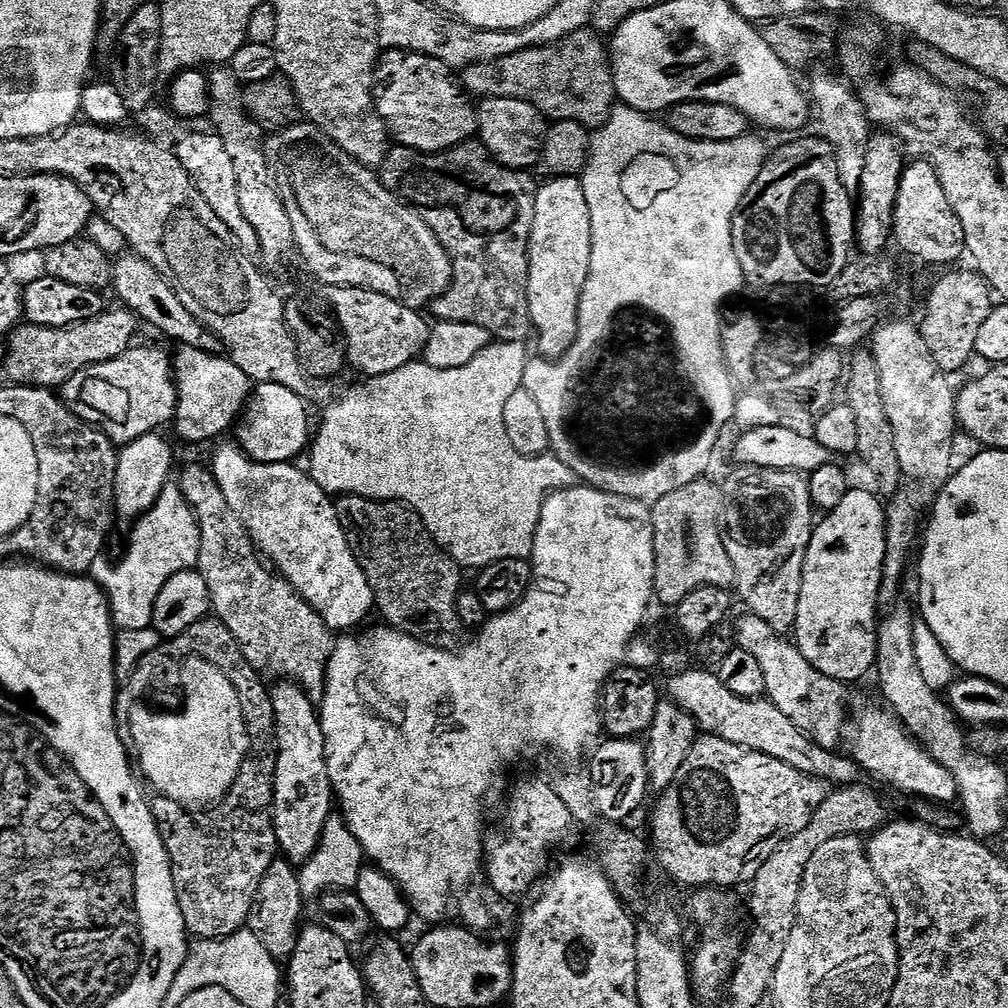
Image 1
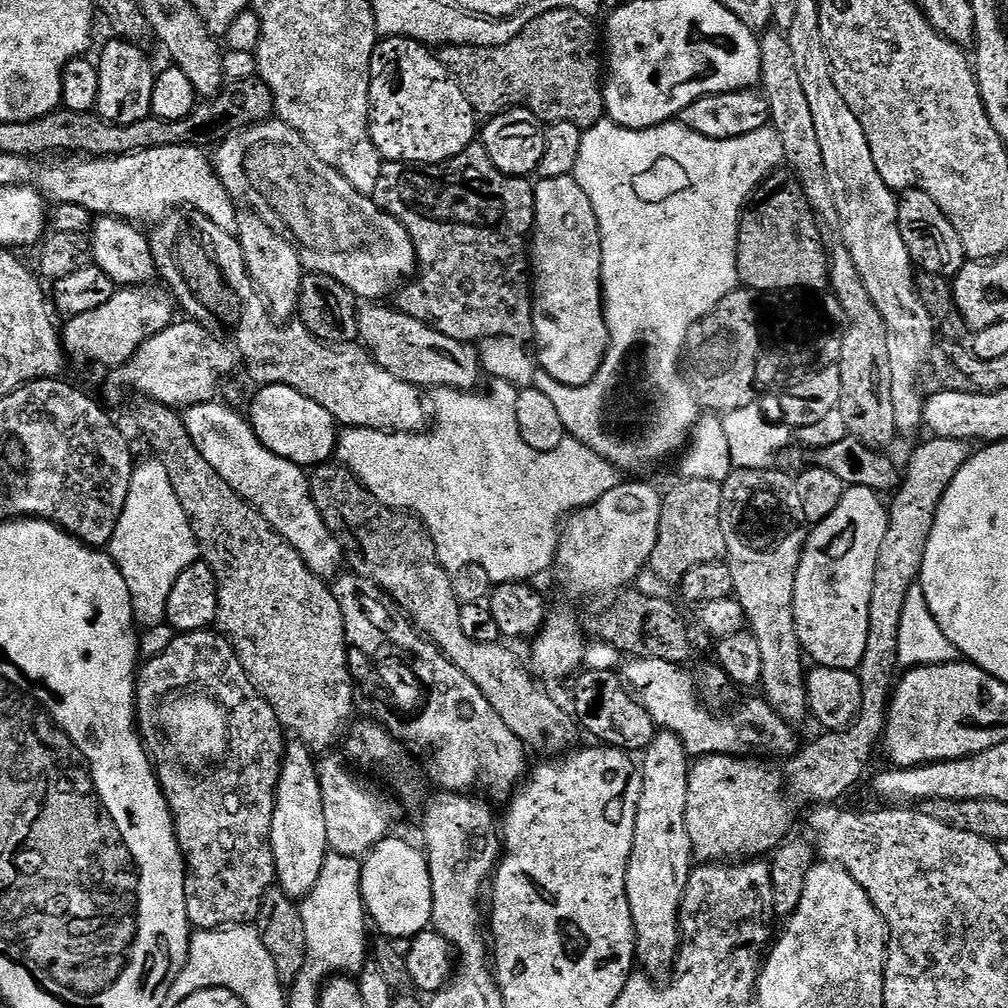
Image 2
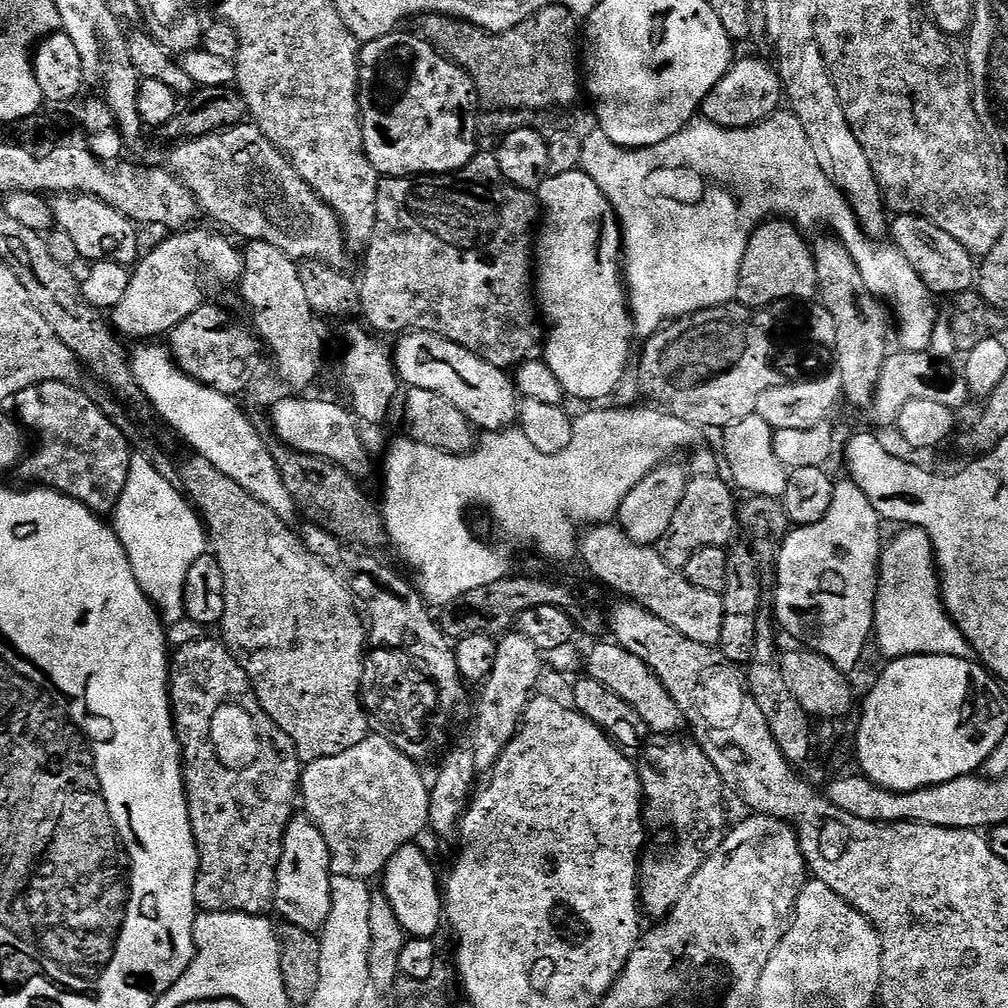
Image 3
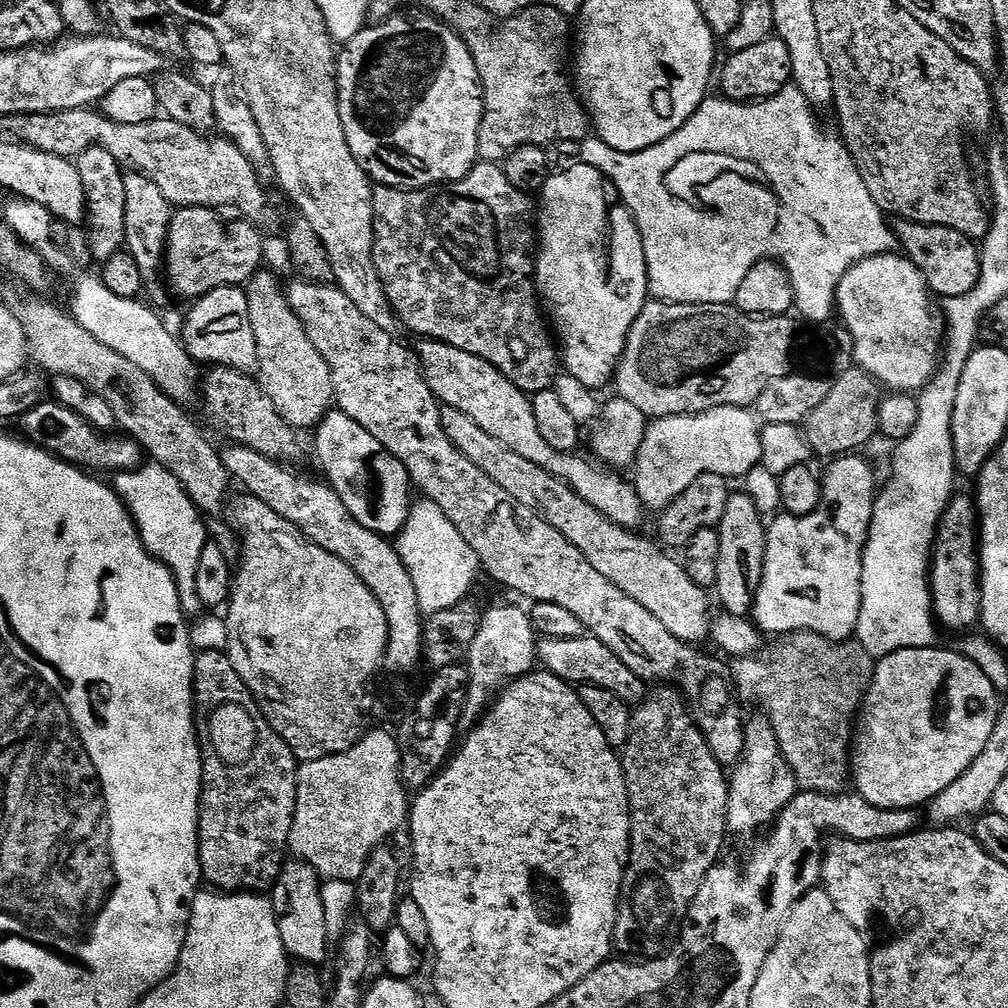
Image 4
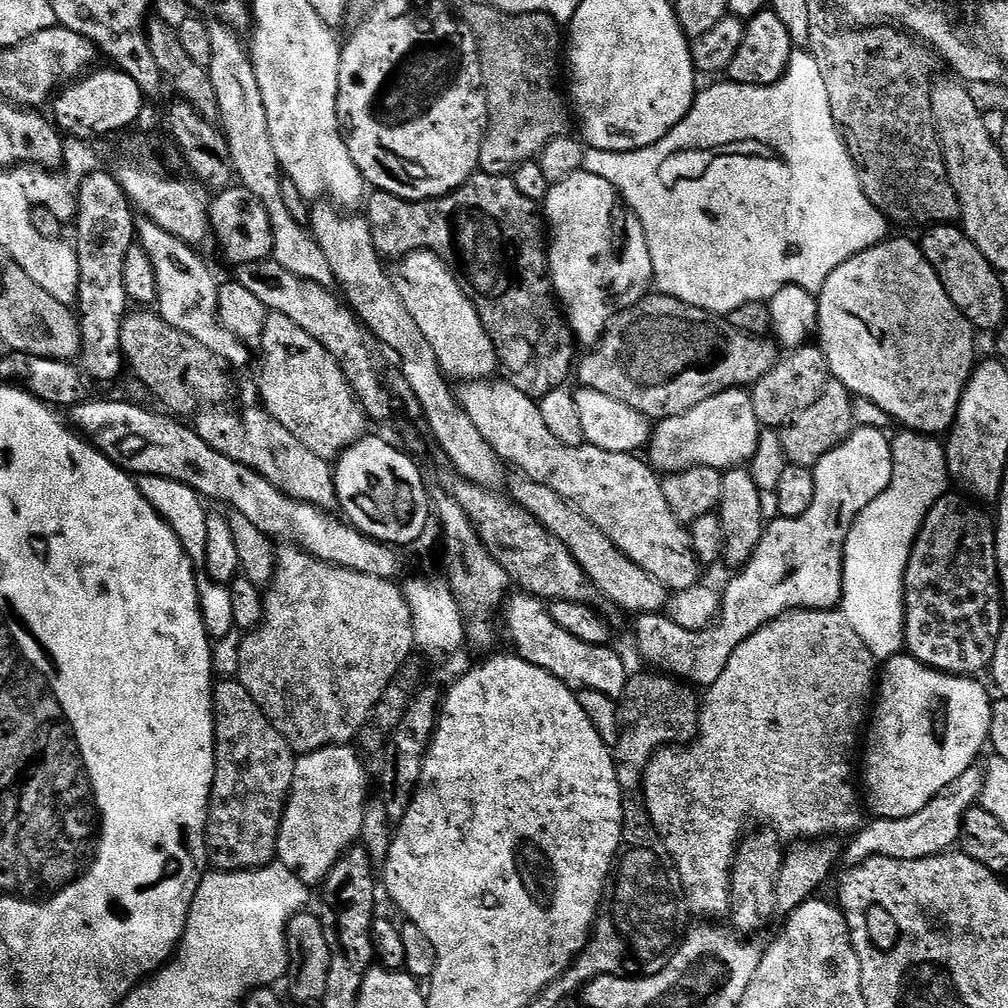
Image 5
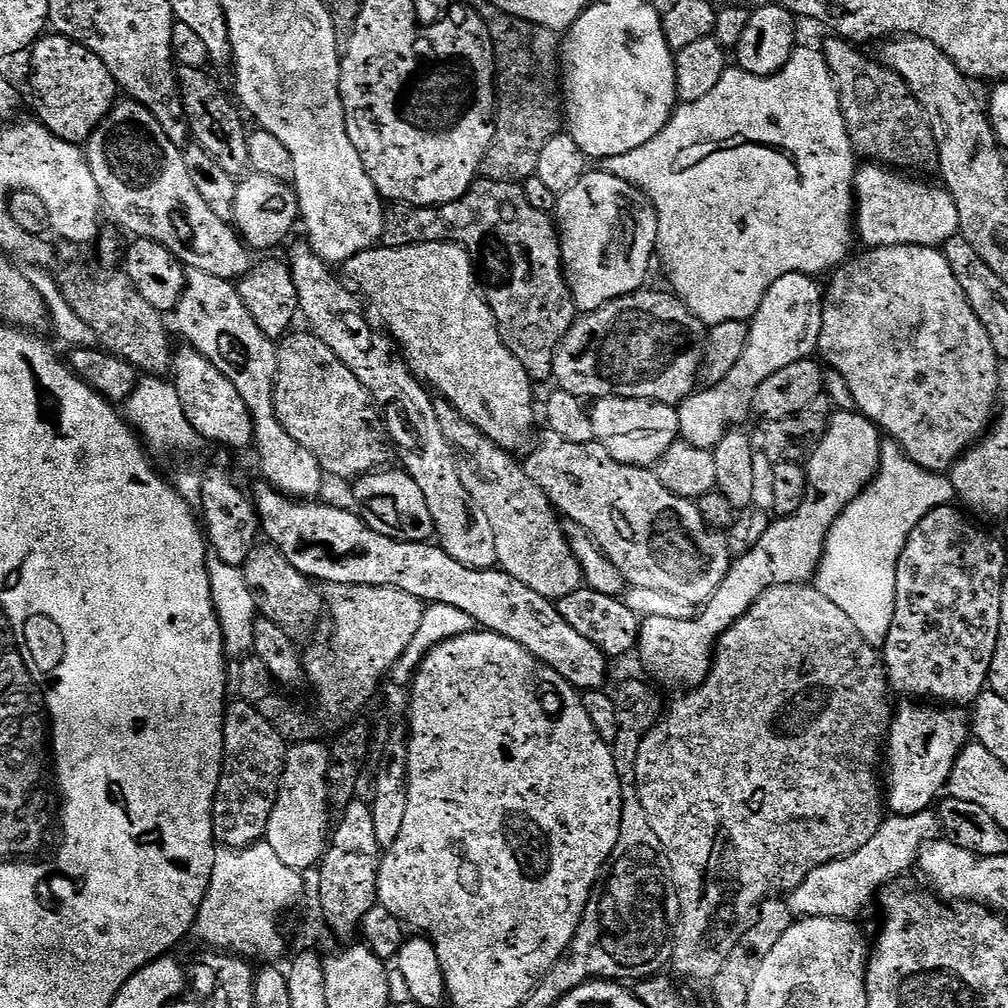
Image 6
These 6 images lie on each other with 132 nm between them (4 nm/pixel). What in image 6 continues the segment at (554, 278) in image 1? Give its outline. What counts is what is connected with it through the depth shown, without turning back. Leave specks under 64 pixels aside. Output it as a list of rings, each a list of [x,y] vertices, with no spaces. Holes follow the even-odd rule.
[[[589,170],[577,184],[570,186],[570,190],[559,193],[554,220],[558,225],[564,278],[568,281],[572,300],[581,313],[598,310],[645,287],[644,279],[656,256],[658,218],[654,206],[639,188],[630,186],[630,182],[622,182],[622,178],[614,178],[614,174]]]

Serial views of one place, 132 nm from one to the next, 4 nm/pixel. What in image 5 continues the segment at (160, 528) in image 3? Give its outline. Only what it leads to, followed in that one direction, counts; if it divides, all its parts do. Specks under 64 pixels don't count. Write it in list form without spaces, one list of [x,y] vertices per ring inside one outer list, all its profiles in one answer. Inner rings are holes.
[[[141,476],[138,483],[142,498],[146,498],[146,502],[150,502],[150,506],[154,506],[154,510],[158,510],[160,517],[172,527],[174,534],[178,534],[186,554],[191,558],[192,565],[196,567],[200,613],[209,637],[213,641],[226,638],[226,634],[230,634],[236,628],[234,602],[231,601],[231,587],[214,582],[214,578],[210,578],[210,574],[204,568],[206,566],[206,518],[209,513],[205,501],[190,486],[170,478]]]

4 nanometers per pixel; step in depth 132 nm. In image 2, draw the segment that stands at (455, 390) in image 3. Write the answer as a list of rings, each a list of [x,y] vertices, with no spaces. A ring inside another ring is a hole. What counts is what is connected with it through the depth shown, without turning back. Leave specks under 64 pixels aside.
[[[364,306],[358,312],[358,333],[364,339],[363,347],[378,366],[390,370],[394,378],[402,378],[402,382],[415,384],[421,390],[472,390],[477,387],[482,369],[469,345],[454,338],[446,338],[446,334],[438,334],[438,330],[402,314],[395,307],[380,307],[384,306]]]

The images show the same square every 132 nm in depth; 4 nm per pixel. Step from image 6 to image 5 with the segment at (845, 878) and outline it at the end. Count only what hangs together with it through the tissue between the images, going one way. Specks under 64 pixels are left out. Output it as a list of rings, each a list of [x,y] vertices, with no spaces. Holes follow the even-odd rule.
[[[970,770],[959,776],[954,782],[950,782],[950,786],[943,788],[929,804],[922,806],[922,810],[918,810],[918,814],[910,814],[910,818],[894,818],[893,820],[876,818],[871,821],[873,824],[865,823],[849,839],[853,840],[843,849],[843,863],[848,866],[860,864],[872,856],[917,860],[949,851],[960,839],[965,814],[971,808],[977,807],[983,785],[983,771]]]

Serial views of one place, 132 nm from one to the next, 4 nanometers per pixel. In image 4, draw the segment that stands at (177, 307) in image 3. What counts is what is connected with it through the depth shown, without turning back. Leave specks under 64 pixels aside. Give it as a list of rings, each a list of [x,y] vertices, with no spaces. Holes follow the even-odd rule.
[[[182,208],[172,217],[168,231],[166,276],[188,299],[195,302],[210,294],[210,290],[247,285],[261,271],[264,260],[264,240],[255,223],[247,218],[227,220],[215,208]]]

